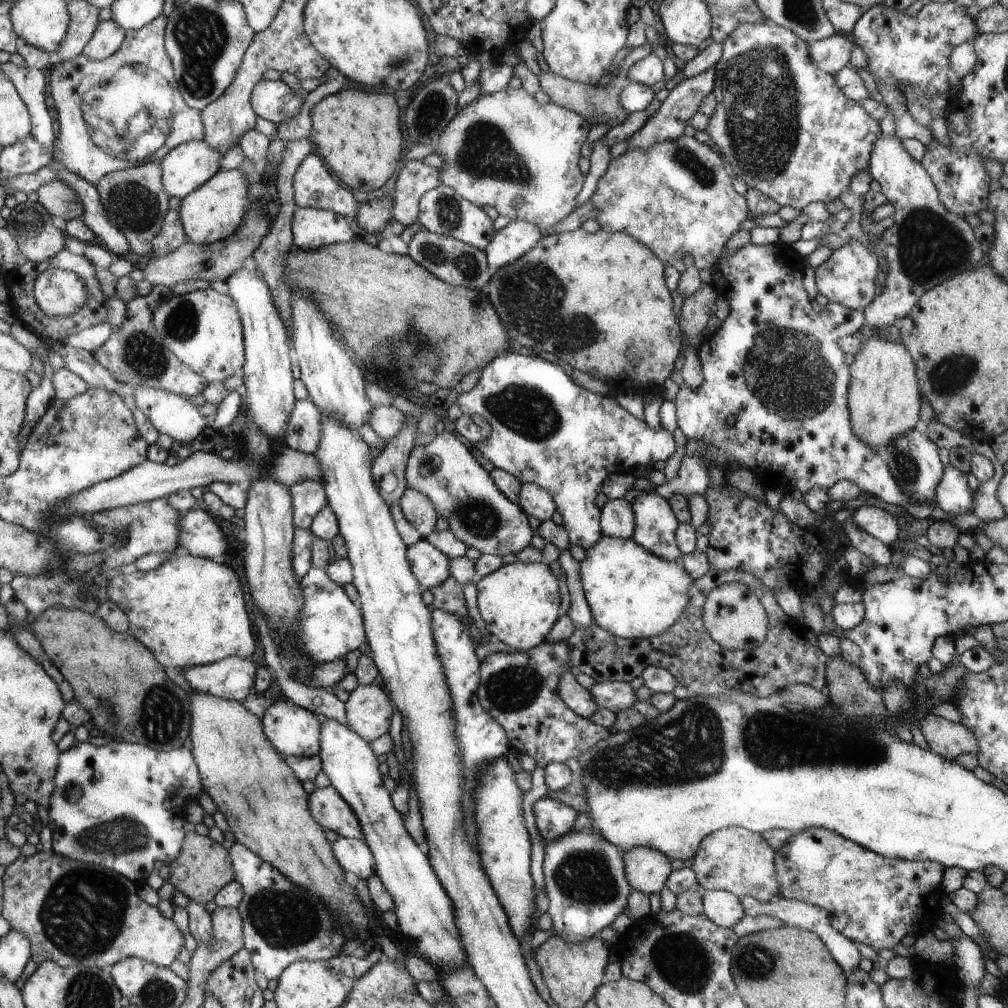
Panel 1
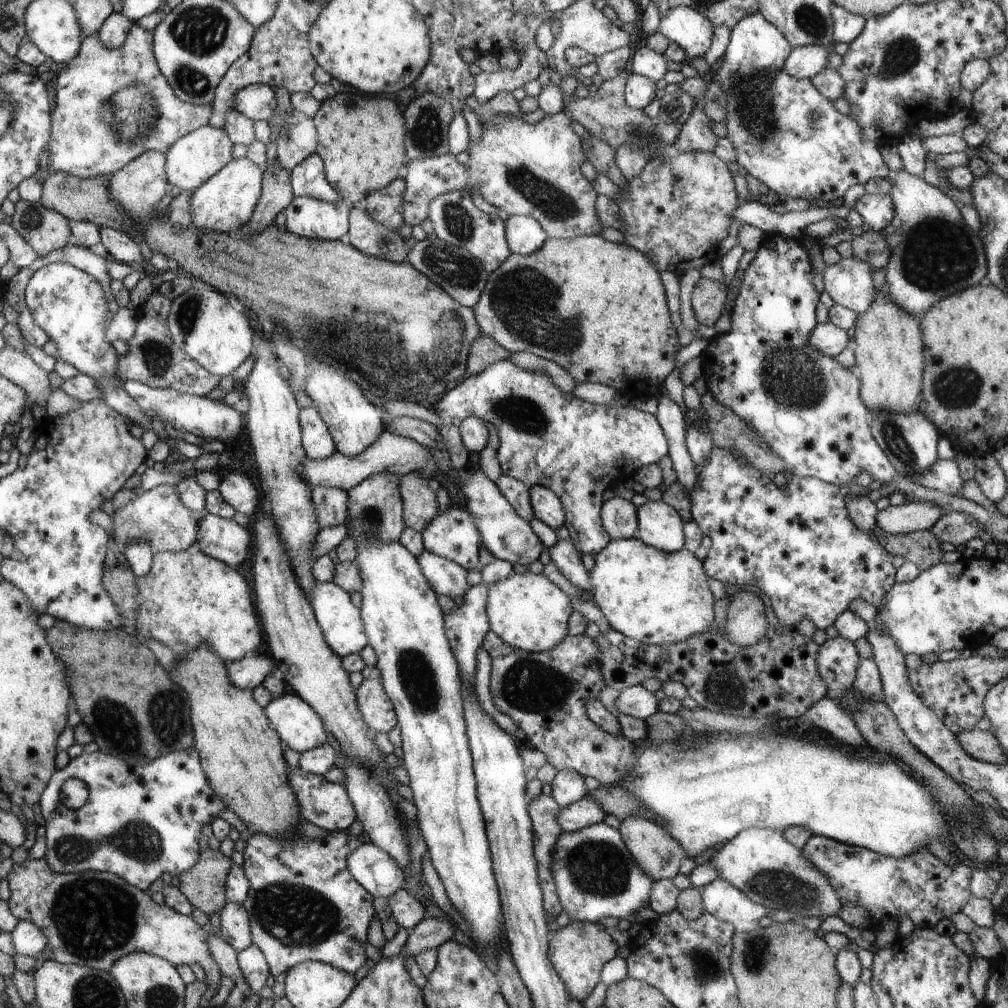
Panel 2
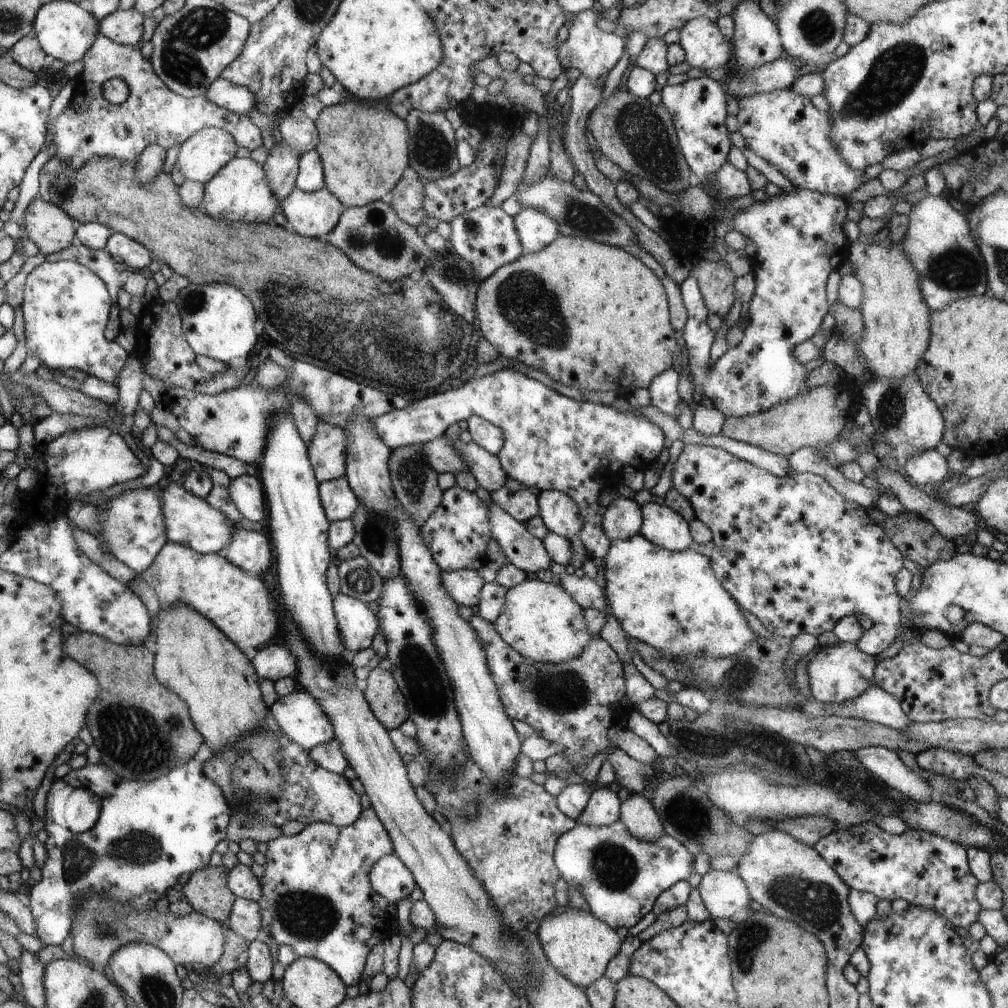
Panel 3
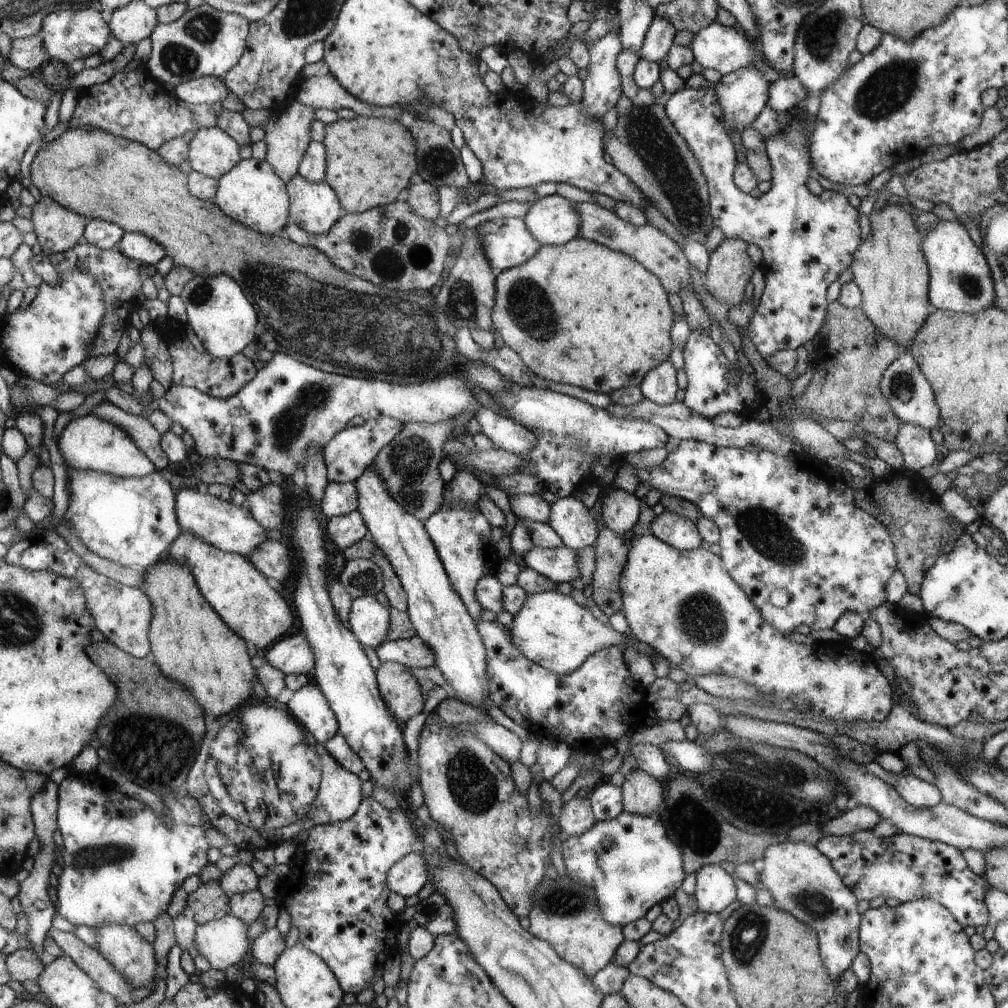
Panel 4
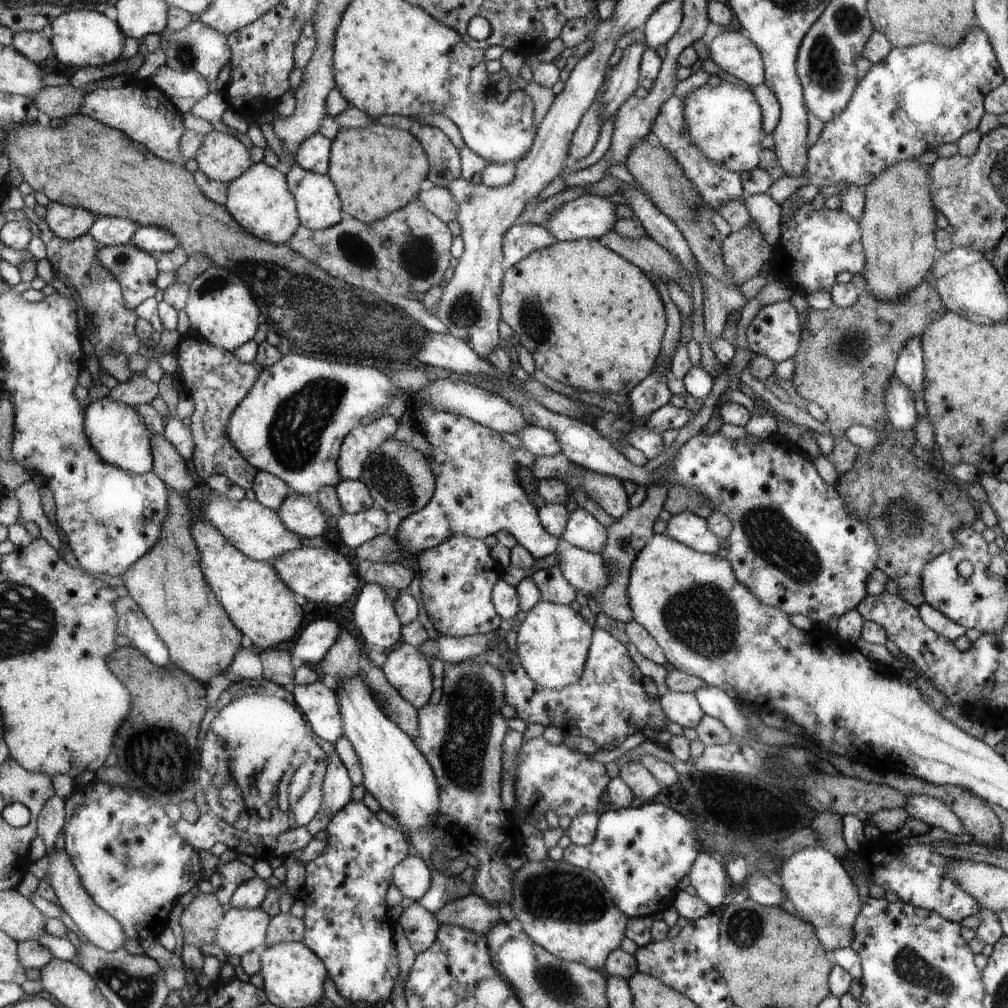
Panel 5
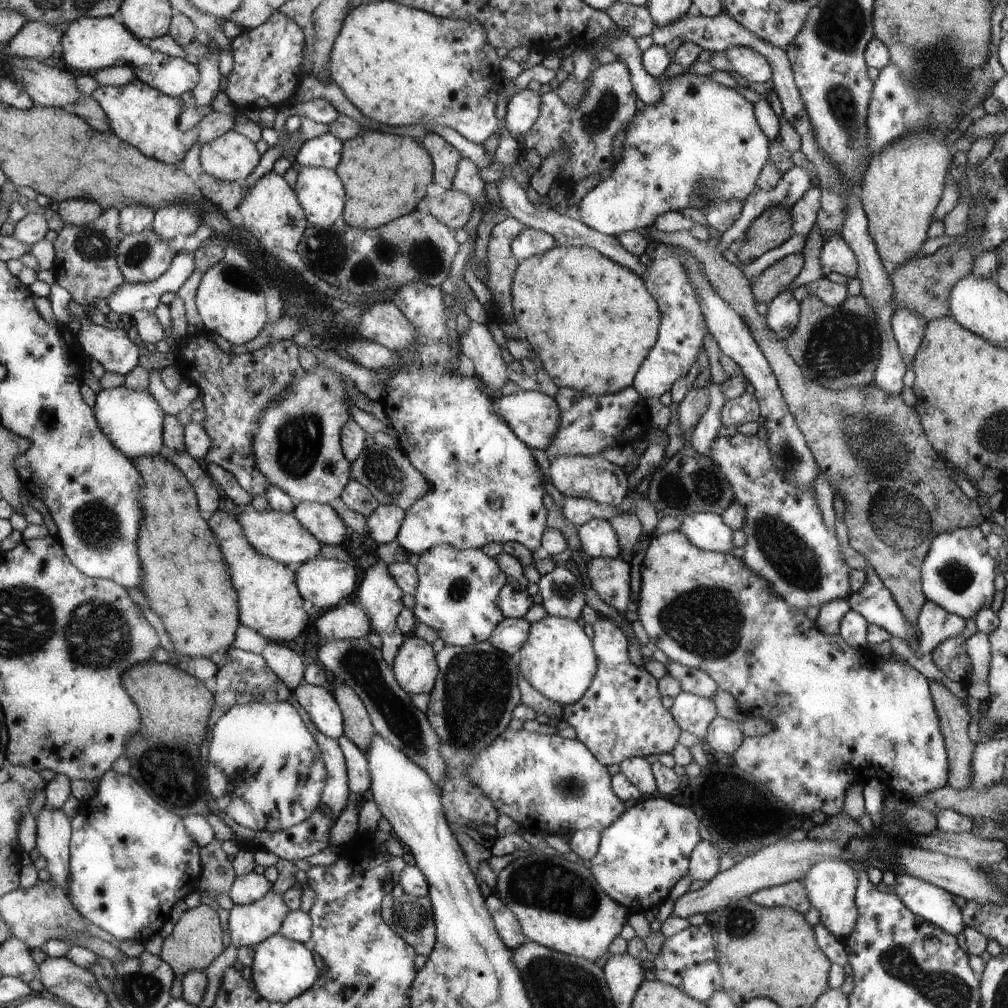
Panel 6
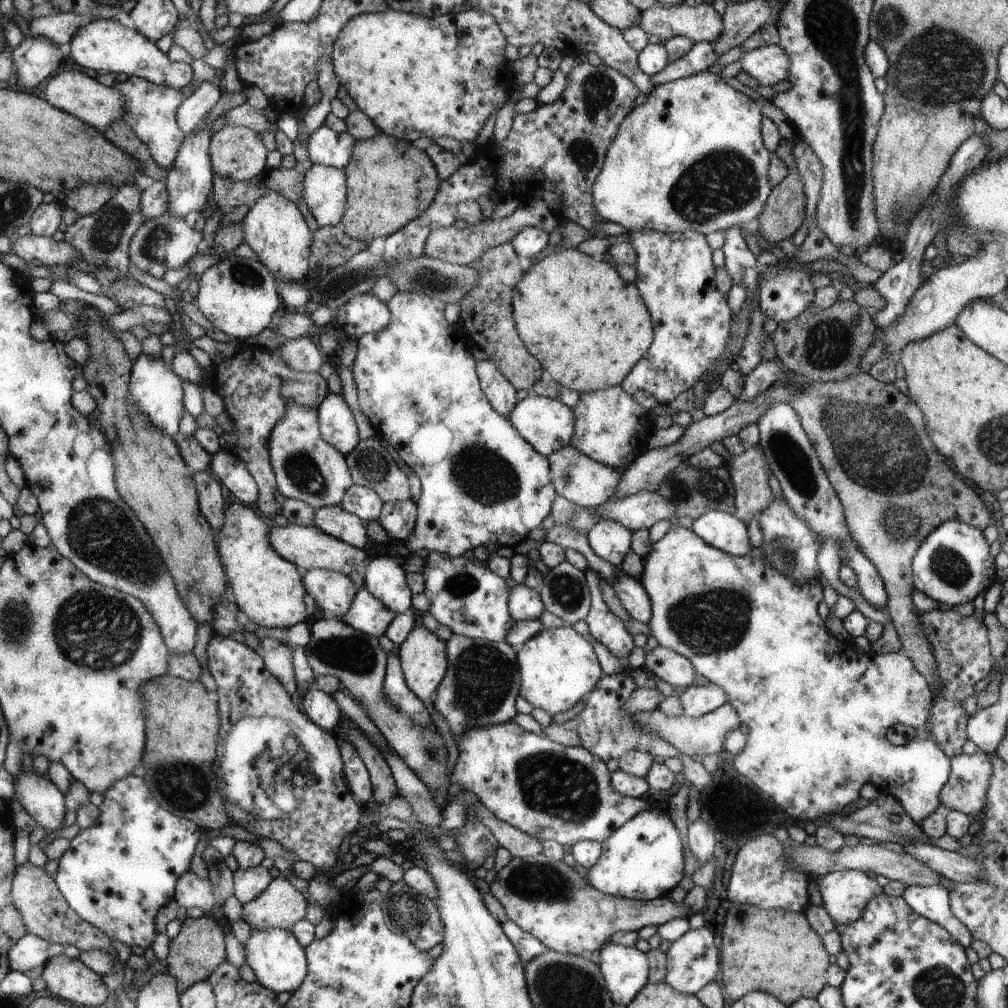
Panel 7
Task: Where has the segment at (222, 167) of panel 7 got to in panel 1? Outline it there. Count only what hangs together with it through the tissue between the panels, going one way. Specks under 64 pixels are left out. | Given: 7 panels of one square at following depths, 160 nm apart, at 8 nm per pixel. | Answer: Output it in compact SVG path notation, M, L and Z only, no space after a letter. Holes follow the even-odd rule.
M204 138L174 147L160 159L166 193L187 198L220 170L220 160L222 153Z

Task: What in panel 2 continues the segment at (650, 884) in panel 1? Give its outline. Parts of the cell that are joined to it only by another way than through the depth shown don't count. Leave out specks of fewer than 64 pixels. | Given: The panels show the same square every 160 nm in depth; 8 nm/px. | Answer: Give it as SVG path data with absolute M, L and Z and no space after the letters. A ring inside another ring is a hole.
M640 815L627 816L619 827L623 840L639 864L651 877L658 881L661 878L674 878L679 874L684 858L688 858L688 851L670 833L655 821Z

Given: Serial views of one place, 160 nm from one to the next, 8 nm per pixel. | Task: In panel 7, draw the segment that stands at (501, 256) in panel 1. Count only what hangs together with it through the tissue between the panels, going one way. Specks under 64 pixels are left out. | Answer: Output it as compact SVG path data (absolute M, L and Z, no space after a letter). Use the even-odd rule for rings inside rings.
M709 71L658 85L648 95L646 104L636 105L635 110L622 121L622 126L620 126L615 140L608 147L607 156L603 162L603 170L595 180L594 190L592 191L595 207L599 209L599 215L605 222L621 224L628 232L646 229L661 233L687 233L693 230L703 235L715 230L727 231L733 226L742 227L755 218L759 218L763 214L771 192L774 190L770 181L770 164L773 154L768 150L766 142L763 140L762 114L760 114L760 107L755 101L749 95L726 84L720 74L714 74Z

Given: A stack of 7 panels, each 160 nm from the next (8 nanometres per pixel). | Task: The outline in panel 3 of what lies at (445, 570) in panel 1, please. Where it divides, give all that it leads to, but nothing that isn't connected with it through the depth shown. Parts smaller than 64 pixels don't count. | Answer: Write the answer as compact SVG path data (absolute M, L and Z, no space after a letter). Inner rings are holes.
M462 569L457 571L442 571L443 585L455 601L462 606L478 606L485 580L478 571Z

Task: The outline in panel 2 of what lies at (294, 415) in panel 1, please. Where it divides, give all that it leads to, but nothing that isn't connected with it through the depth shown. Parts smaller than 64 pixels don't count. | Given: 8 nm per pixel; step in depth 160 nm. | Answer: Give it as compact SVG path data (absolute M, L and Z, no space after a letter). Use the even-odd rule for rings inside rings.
M304 407L300 411L300 424L303 425L303 443L308 459L321 461L335 454L334 437L316 408Z

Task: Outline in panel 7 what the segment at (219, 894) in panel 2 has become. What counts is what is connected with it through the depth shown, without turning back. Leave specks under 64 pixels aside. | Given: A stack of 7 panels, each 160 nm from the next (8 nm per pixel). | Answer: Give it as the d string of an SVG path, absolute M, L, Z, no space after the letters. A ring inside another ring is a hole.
M209 915L194 919L186 917L182 921L180 932L169 940L169 955L166 960L168 972L176 979L181 995L187 988L200 981L206 981L211 974L226 960L226 942L223 929L218 920Z

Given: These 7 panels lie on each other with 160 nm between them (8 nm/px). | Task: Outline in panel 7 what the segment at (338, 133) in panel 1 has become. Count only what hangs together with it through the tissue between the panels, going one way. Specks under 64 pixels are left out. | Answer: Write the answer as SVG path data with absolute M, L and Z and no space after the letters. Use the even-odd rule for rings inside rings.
M382 132L369 139L355 139L354 155L344 170L347 173L347 206L340 225L349 237L366 244L374 239L387 239L402 230L404 225L428 210L439 192L438 169L431 157L415 148L412 143Z

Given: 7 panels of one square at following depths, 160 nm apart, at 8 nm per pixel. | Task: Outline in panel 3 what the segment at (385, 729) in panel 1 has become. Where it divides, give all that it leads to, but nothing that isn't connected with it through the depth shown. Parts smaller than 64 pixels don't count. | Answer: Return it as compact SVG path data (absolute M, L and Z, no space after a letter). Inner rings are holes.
M374 667L362 684L362 691L375 715L389 730L410 718L407 697L390 671Z

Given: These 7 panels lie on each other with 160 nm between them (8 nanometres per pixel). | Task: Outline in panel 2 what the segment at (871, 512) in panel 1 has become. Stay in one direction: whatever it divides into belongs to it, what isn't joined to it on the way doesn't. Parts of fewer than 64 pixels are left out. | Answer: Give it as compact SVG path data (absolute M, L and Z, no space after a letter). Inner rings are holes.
M910 501L879 510L875 519L877 526L885 533L899 535L914 531L930 531L944 513L944 509L938 503Z

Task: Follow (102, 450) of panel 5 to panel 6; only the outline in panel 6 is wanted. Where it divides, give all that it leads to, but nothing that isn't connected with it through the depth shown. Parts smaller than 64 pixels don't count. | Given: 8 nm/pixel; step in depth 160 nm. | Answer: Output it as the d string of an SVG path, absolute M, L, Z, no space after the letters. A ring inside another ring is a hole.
M122 385L103 389L96 396L93 407L96 420L120 452L123 452L130 460L165 452L164 418L167 414L147 388L131 389Z

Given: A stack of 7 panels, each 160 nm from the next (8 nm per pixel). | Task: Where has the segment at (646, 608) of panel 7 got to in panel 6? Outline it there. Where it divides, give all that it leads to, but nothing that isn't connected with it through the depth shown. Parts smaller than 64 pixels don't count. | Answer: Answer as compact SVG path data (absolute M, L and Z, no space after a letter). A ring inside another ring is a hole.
M598 557L586 562L586 567L592 588L606 604L614 606L622 614L628 609L636 610L638 599L635 601L630 591L630 562L621 557Z

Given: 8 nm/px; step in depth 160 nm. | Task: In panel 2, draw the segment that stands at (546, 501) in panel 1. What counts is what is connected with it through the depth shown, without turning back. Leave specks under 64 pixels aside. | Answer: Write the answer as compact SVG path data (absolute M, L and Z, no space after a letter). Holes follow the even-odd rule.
M540 485L529 488L529 502L536 518L554 530L566 524L566 509L560 497L552 490Z

